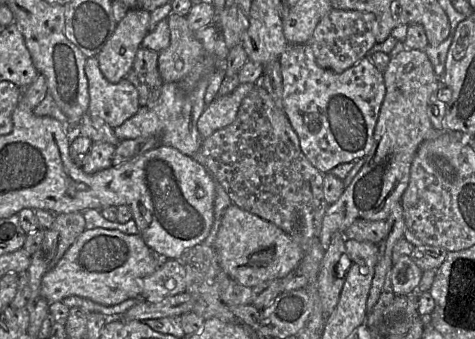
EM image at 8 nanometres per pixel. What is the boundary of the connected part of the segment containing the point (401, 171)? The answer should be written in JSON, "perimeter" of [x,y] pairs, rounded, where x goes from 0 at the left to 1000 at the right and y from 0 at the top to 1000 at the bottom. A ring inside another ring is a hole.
{"perimeter":[[[853,145],[821,168],[815,201],[804,215],[813,277],[800,319],[787,383],[787,422],[766,466],[766,484],[739,540],[726,552],[716,584],[695,602],[678,649],[674,708],[688,723],[705,687],[724,687],[749,649],[813,649],[829,608],[844,596],[863,528],[863,496],[884,425],[924,404],[933,386],[918,381],[901,342],[901,301],[918,265],[920,224],[895,150]]]}

